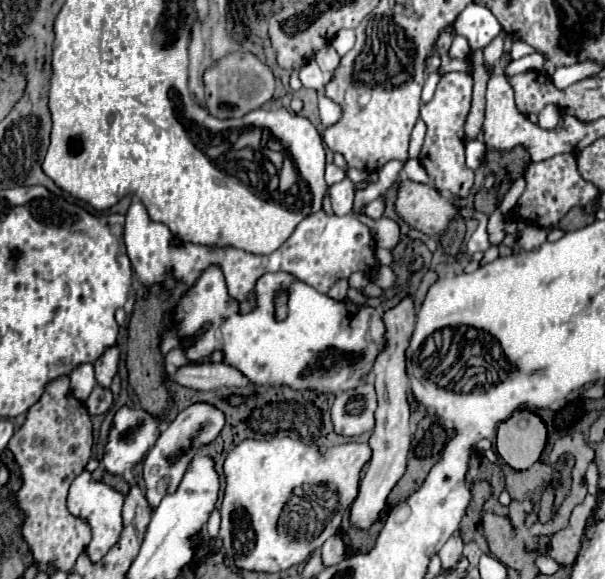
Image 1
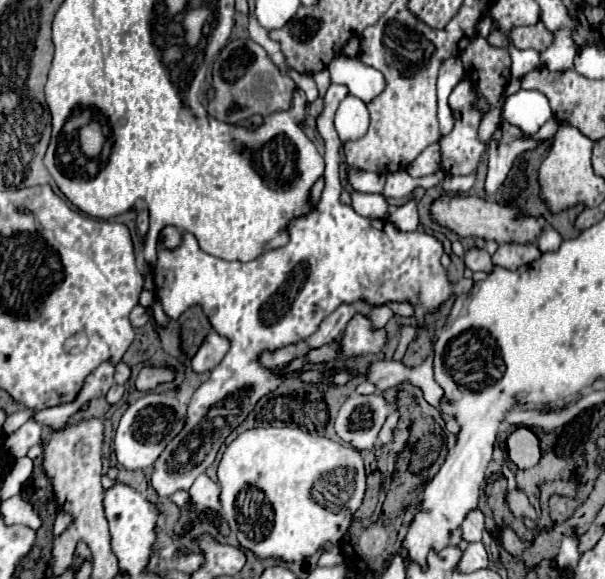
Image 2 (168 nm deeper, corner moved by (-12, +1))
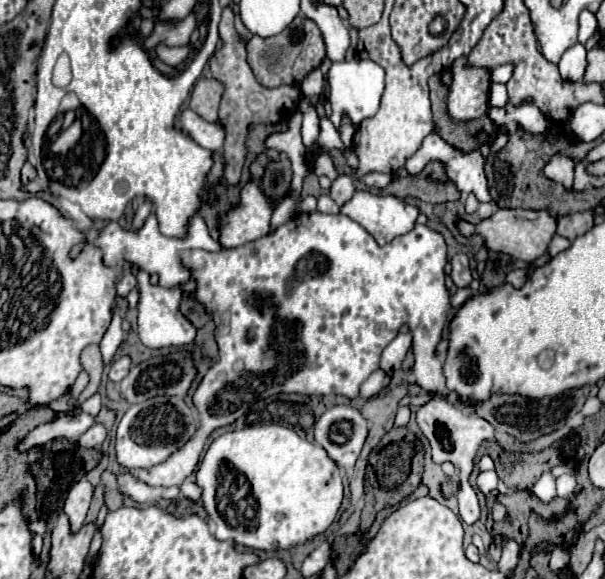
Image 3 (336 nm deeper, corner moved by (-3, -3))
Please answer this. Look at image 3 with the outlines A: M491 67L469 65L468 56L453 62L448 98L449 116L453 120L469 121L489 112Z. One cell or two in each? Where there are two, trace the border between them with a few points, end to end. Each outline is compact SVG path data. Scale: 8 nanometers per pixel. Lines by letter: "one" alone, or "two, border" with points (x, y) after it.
A: one

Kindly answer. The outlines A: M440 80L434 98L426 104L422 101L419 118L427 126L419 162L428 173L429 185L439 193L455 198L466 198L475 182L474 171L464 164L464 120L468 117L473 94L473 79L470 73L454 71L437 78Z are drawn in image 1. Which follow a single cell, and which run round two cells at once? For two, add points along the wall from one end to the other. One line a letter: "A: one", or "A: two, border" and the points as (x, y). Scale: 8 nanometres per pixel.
A: one

